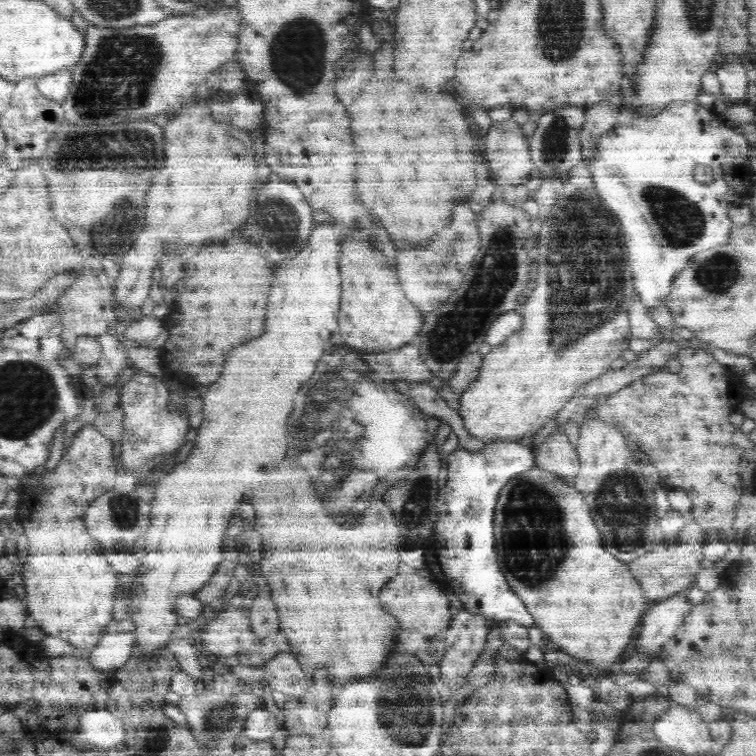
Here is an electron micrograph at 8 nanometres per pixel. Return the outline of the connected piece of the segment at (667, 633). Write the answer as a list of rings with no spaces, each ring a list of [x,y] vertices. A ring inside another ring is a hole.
[[[688,588],[654,601],[643,617],[642,630],[637,638],[637,652],[658,657],[662,650],[660,644],[671,637],[676,628],[680,628],[693,605]]]

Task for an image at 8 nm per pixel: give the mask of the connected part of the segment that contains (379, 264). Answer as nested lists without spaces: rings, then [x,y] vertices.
[[[360,232],[352,234],[352,244],[344,244],[344,252],[340,258],[342,268],[342,308],[340,308],[340,332],[348,346],[362,350],[362,352],[394,352],[406,344],[416,343],[424,326],[426,313],[410,304],[402,292],[397,273],[390,270],[390,266],[384,262],[382,256],[376,256],[376,250],[372,250],[364,240],[358,236]]]

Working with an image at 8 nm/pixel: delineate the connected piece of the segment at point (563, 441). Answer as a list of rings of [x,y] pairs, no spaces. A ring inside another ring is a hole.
[[[564,433],[546,437],[546,441],[533,449],[534,466],[555,474],[564,484],[573,486],[579,473],[579,458]]]

